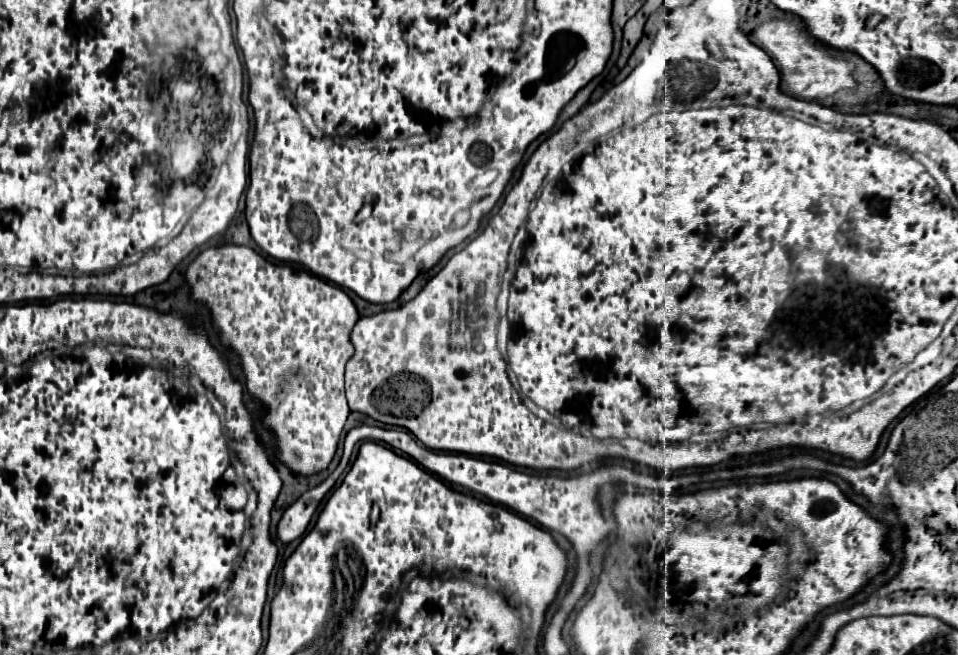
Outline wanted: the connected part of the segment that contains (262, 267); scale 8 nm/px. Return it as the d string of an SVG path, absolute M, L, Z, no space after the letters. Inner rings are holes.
M237 244L203 250L187 266L185 278L191 286L193 302L207 304L219 342L241 358L247 392L253 400L263 404L265 416L261 422L275 434L277 460L297 476L323 472L335 456L341 430L349 416L343 372L347 360L355 352L349 336L359 320L359 312L353 300L339 286L333 286L307 270L273 264L253 248Z

